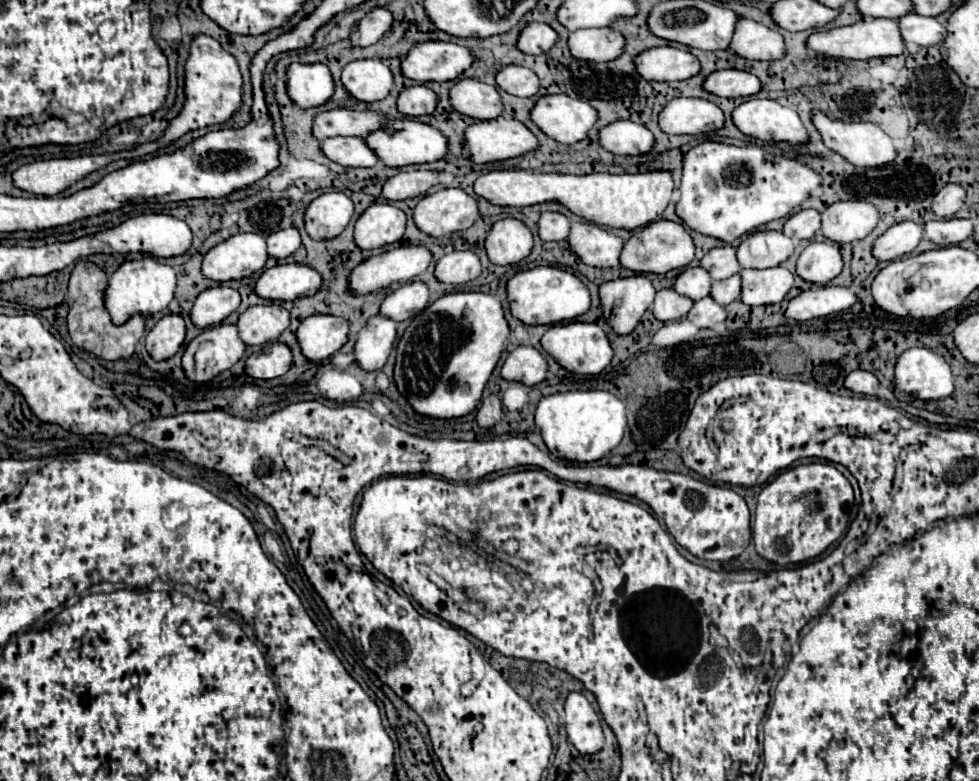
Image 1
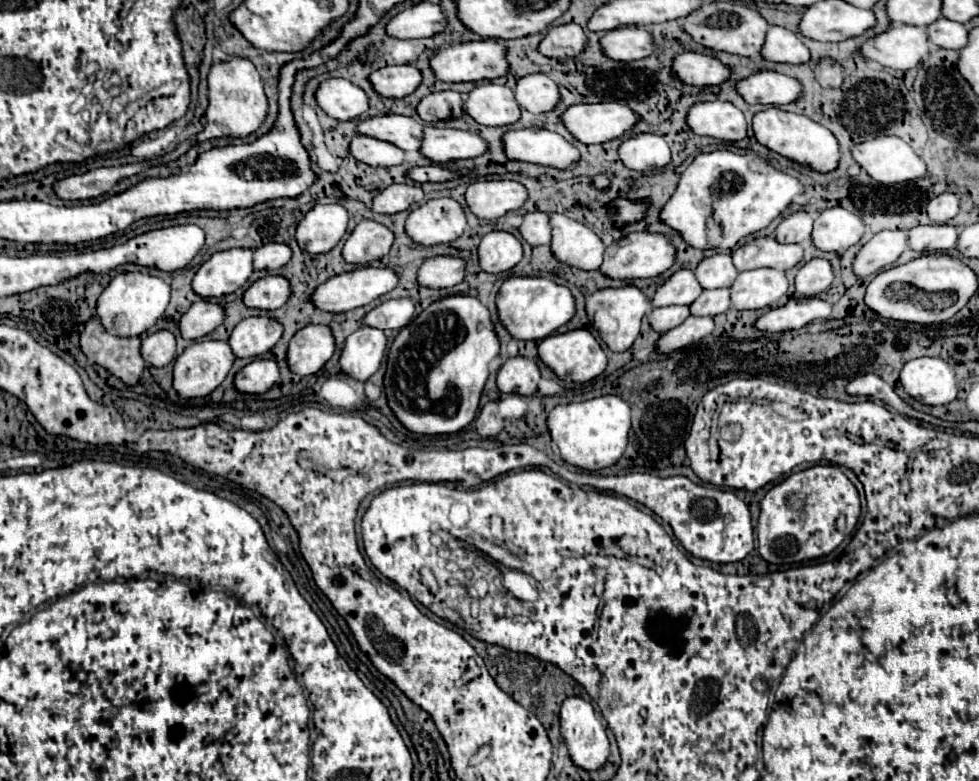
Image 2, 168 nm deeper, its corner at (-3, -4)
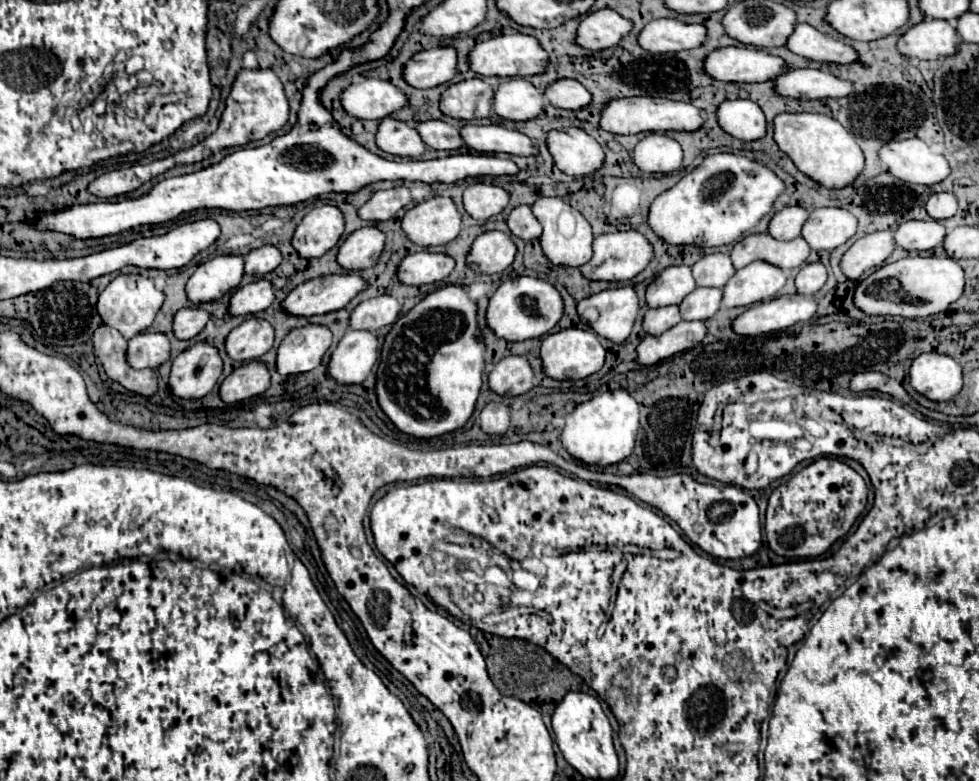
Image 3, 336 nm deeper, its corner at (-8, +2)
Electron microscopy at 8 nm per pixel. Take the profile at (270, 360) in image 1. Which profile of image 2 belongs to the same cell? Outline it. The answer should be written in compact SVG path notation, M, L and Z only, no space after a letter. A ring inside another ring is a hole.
M257 358L241 368L235 376L235 386L241 392L263 394L279 380L279 366L275 360Z

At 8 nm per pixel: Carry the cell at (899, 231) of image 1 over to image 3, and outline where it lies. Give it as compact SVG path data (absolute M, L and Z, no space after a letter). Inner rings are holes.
M884 230L884 232L866 234L860 240L856 240L840 260L842 274L848 280L858 280L860 274L864 274L866 270L880 266L896 246L892 242L892 234L894 232Z

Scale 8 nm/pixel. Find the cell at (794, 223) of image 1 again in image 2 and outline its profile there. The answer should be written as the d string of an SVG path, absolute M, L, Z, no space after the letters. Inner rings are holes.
M793 212L775 230L779 242L809 242L813 232L813 216L807 212Z

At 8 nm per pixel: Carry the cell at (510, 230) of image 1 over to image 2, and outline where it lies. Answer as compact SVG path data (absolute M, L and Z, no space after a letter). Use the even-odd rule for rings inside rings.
M503 230L489 232L479 244L479 264L485 272L507 272L523 260L523 246L517 236Z

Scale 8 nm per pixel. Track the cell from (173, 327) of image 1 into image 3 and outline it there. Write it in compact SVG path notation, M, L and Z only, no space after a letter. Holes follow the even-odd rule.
M138 334L128 340L126 360L134 370L158 368L170 358L170 342L164 334Z

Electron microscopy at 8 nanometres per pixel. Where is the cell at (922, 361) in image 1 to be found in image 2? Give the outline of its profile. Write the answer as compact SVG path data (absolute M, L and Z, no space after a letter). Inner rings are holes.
M915 358L901 370L901 386L921 404L949 404L957 396L953 368L941 358Z

